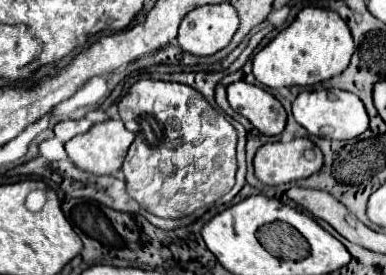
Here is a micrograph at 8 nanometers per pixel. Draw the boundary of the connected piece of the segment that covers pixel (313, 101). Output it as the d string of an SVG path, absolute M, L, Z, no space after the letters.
M337 88L303 90L293 102L293 116L311 136L323 136L323 138L331 138L331 140L355 138L355 136L363 134L369 126L369 116L365 112L361 98L347 90L337 90Z

